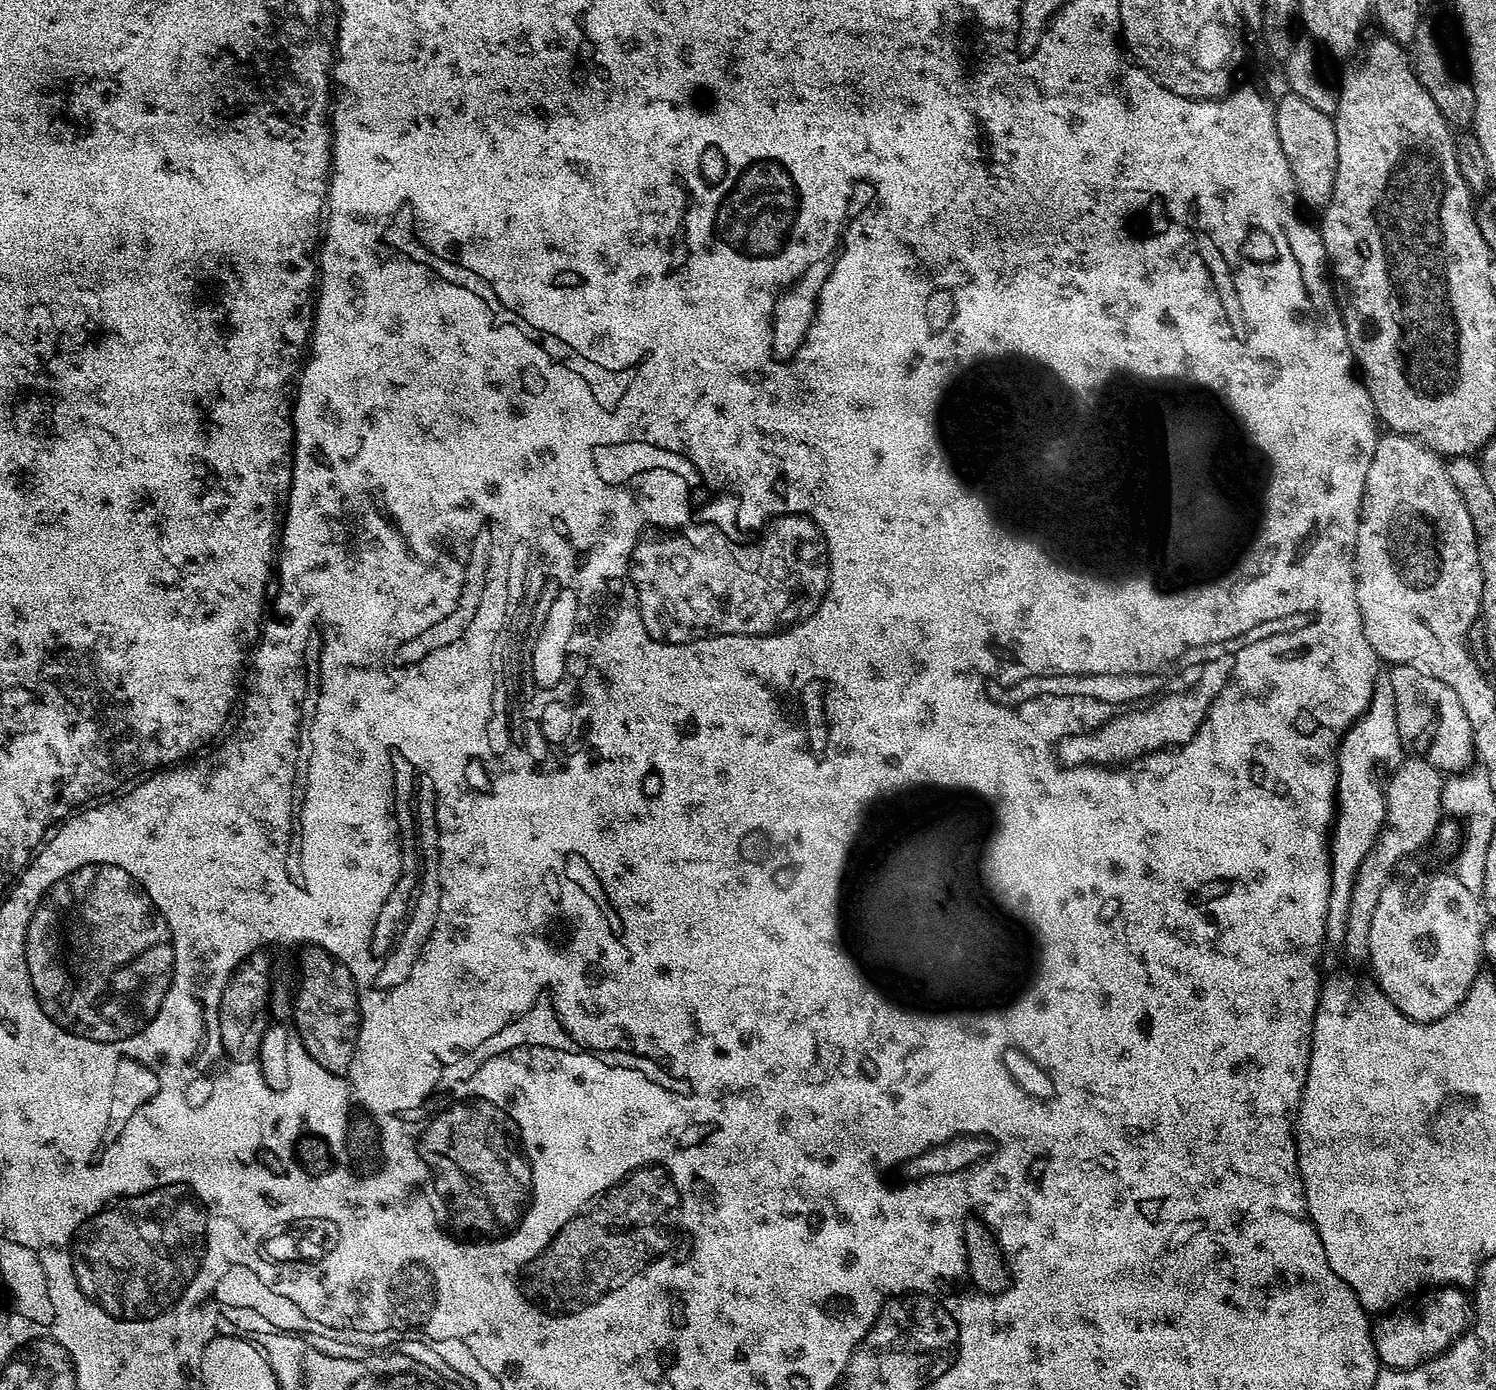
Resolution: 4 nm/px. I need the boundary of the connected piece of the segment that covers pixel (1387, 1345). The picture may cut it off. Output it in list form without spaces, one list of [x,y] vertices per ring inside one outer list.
[[[1442,1286],[1422,1306],[1420,1314],[1406,1320],[1393,1314],[1381,1317],[1373,1327],[1376,1356],[1387,1368],[1416,1368],[1439,1355],[1443,1355],[1471,1325],[1474,1314],[1469,1297],[1456,1286]]]

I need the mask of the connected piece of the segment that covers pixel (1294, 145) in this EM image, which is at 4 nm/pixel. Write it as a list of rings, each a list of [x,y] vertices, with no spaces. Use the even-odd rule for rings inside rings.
[[[1290,91],[1275,101],[1274,121],[1278,126],[1278,142],[1282,142],[1282,154],[1286,154],[1286,162],[1290,162],[1290,174],[1296,183],[1299,203],[1323,210],[1334,194],[1334,178],[1338,170],[1338,138],[1333,117],[1322,114],[1322,110],[1310,106],[1306,98]]]

